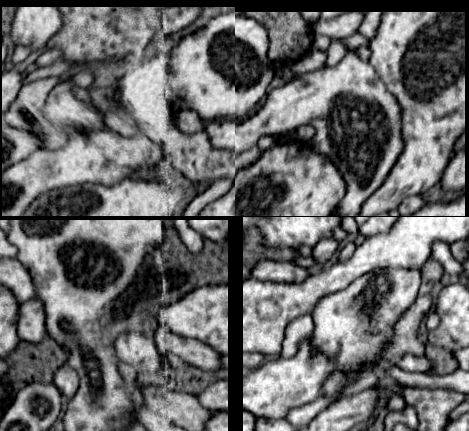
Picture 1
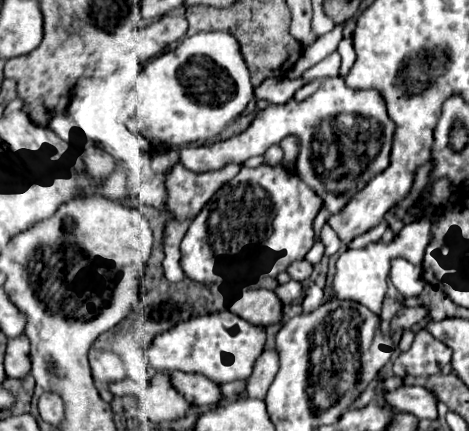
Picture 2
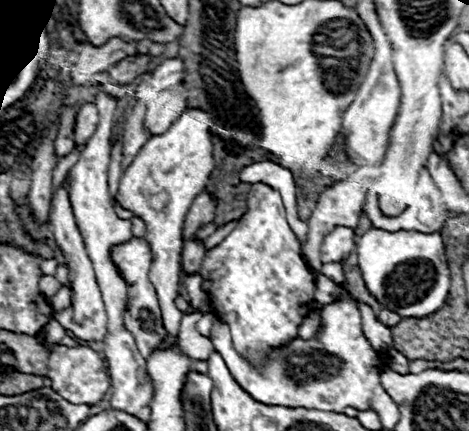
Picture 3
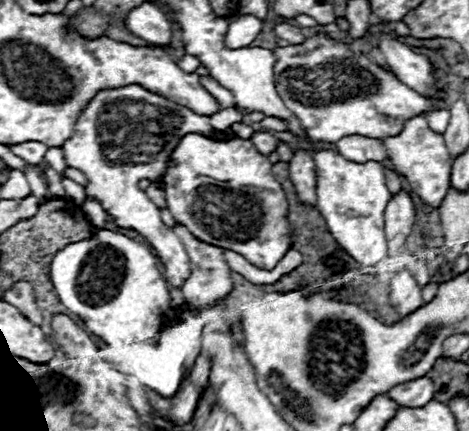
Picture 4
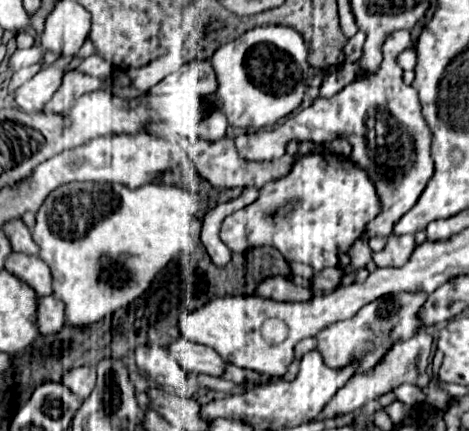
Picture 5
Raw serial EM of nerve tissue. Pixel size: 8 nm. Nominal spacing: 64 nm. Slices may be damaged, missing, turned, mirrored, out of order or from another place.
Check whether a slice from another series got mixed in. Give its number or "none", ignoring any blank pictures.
none

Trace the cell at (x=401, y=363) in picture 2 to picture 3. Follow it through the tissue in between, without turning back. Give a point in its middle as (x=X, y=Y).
(x=78, y=375)

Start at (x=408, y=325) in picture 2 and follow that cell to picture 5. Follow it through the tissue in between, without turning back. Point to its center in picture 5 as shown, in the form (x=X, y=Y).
(x=407, y=363)

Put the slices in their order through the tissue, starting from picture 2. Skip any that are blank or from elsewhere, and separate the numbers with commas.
2, 4, 1, 5, 3

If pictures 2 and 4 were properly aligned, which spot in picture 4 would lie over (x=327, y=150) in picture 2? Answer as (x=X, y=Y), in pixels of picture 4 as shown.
(x=138, y=143)

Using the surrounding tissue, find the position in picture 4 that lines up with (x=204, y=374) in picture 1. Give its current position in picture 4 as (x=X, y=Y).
(x=413, y=217)

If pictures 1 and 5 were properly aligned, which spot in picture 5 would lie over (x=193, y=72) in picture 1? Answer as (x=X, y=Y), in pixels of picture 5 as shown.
(x=225, y=84)

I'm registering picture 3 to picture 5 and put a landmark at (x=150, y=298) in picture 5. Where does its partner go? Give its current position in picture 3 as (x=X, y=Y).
(x=229, y=93)

